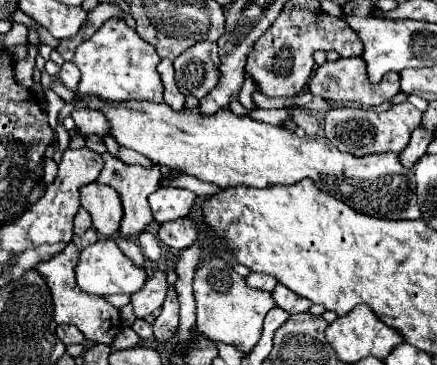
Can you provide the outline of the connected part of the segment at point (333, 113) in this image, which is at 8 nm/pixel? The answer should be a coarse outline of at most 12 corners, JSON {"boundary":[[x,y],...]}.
{"boundary":[[331,108],[325,136],[353,156],[403,152],[421,112]]}

